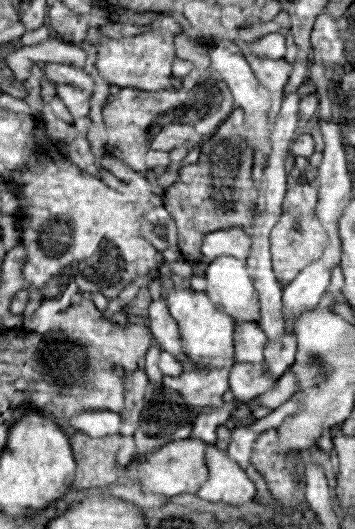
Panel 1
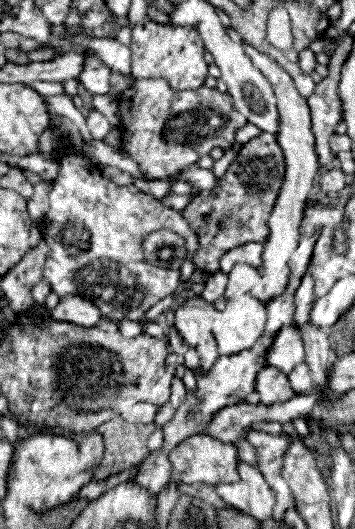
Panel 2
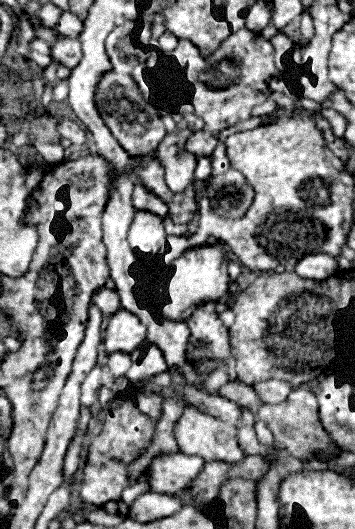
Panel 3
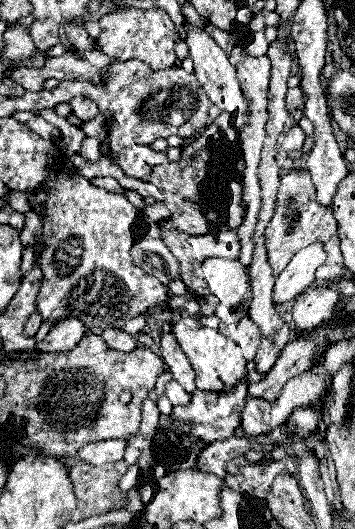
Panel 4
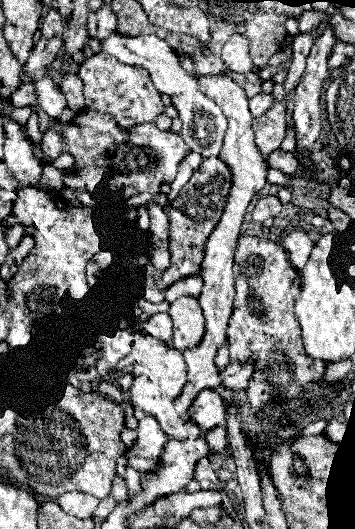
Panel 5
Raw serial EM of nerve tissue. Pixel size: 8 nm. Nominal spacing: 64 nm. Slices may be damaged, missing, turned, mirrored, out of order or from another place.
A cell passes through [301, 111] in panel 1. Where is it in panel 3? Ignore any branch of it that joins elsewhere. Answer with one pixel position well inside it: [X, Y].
[52, 73]

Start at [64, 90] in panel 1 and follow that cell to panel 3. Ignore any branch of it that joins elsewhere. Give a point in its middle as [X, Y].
[286, 6]

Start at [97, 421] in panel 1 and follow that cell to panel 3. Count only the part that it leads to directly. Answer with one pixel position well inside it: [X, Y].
[273, 392]

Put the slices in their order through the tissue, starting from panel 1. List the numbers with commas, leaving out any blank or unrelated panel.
1, 4, 2, 5, 3

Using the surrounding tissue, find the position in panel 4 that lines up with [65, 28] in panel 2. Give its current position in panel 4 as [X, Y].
[54, 57]

